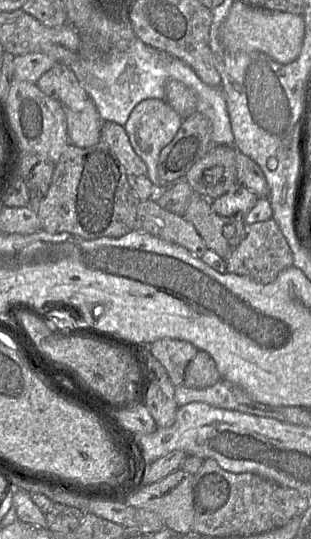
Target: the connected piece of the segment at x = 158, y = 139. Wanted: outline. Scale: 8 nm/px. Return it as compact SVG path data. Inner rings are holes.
M147 98L138 103L132 110L124 129L132 148L147 166L147 177L158 188L161 182L158 176L158 160L161 150L168 145L177 134L183 118L165 101L165 99Z

